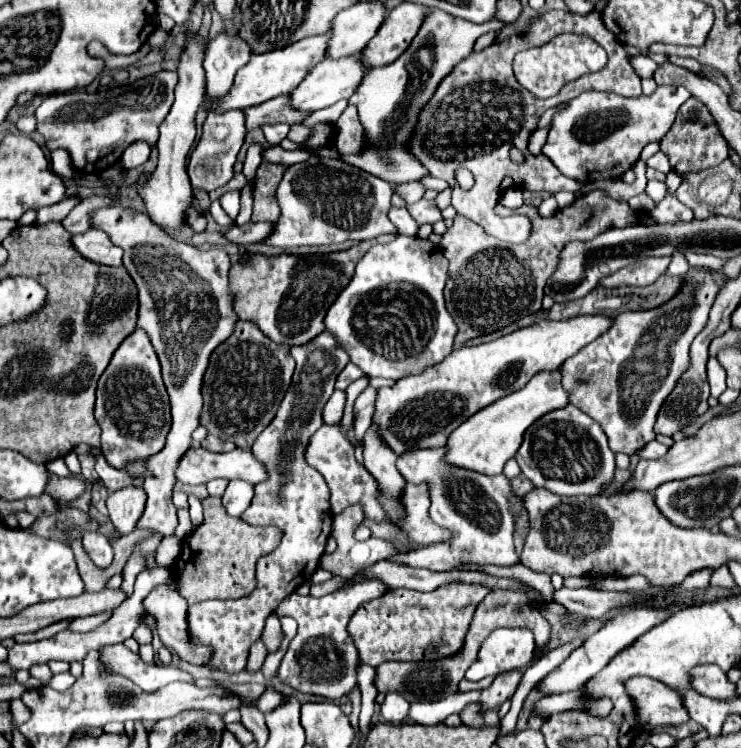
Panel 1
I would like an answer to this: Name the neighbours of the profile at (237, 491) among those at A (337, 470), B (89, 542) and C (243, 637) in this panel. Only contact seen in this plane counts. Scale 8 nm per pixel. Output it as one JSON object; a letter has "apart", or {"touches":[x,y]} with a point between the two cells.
{"A":"apart","B":"apart","C":{"touches":[250,502]}}

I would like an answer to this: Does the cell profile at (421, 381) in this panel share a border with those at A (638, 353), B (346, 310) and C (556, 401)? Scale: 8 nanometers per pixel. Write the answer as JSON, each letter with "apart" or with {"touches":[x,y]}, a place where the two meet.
{"A":{"touches":[588,343]},"B":{"touches":[425,369]},"C":{"touches":[499,399]}}

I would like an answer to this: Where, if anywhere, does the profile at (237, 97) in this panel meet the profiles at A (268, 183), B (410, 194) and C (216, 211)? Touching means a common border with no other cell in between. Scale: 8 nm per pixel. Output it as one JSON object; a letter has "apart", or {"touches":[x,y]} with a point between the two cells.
{"A":"apart","B":"apart","C":"apart"}

